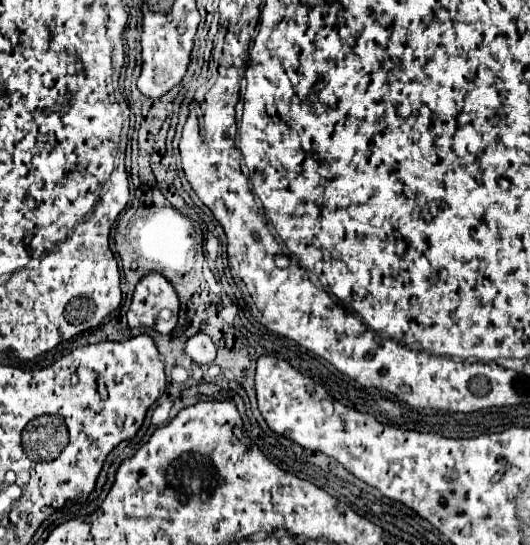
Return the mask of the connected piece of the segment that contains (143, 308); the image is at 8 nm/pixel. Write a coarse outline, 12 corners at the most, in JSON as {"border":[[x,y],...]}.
{"border":[[163,275],[135,287],[131,327],[171,333],[177,325],[177,293]]}

